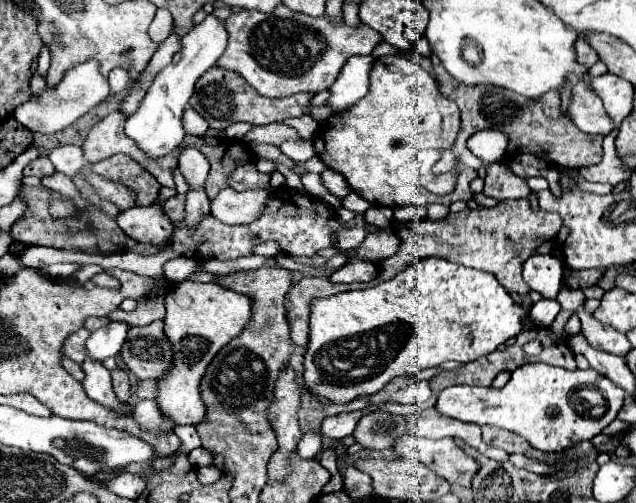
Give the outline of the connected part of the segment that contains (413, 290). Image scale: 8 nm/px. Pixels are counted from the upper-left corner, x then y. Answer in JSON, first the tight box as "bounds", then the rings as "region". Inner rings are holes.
{"bounds":[303,257,529,403],"region":[[[425,257],[393,279],[363,291],[345,291],[311,301],[309,343],[303,355],[305,389],[331,403],[349,403],[381,391],[391,379],[417,375],[443,361],[467,363],[495,351],[501,343],[521,333],[521,321],[529,315],[515,305],[493,273],[477,271],[447,259]]]}

